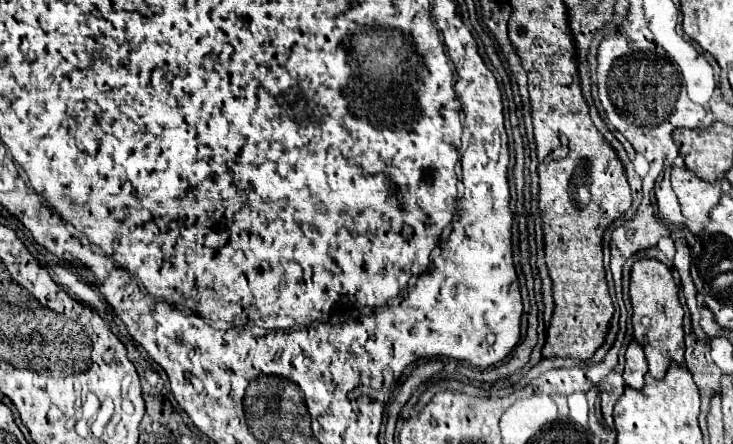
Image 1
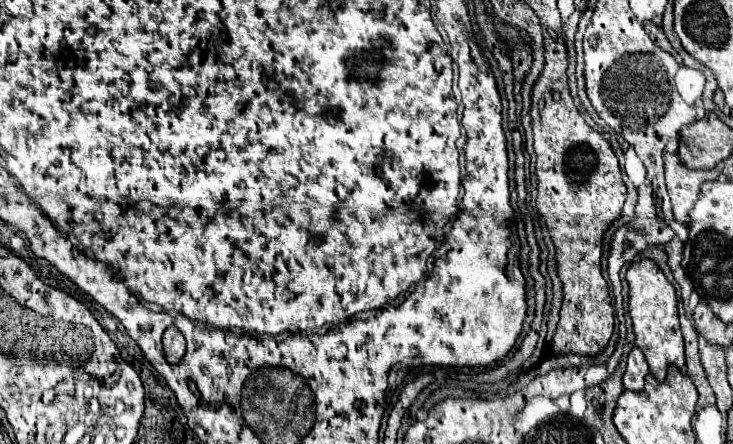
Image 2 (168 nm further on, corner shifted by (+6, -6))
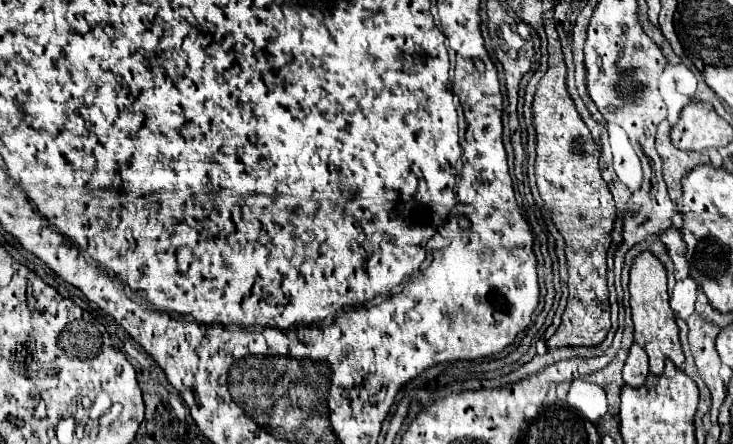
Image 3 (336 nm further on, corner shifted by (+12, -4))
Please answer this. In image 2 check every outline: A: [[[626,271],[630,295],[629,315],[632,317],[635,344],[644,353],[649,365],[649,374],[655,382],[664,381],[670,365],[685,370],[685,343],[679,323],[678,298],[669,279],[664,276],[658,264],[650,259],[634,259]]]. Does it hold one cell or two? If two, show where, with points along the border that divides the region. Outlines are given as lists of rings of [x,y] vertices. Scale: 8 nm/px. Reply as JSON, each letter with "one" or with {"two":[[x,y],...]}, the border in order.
{"A":"one"}

